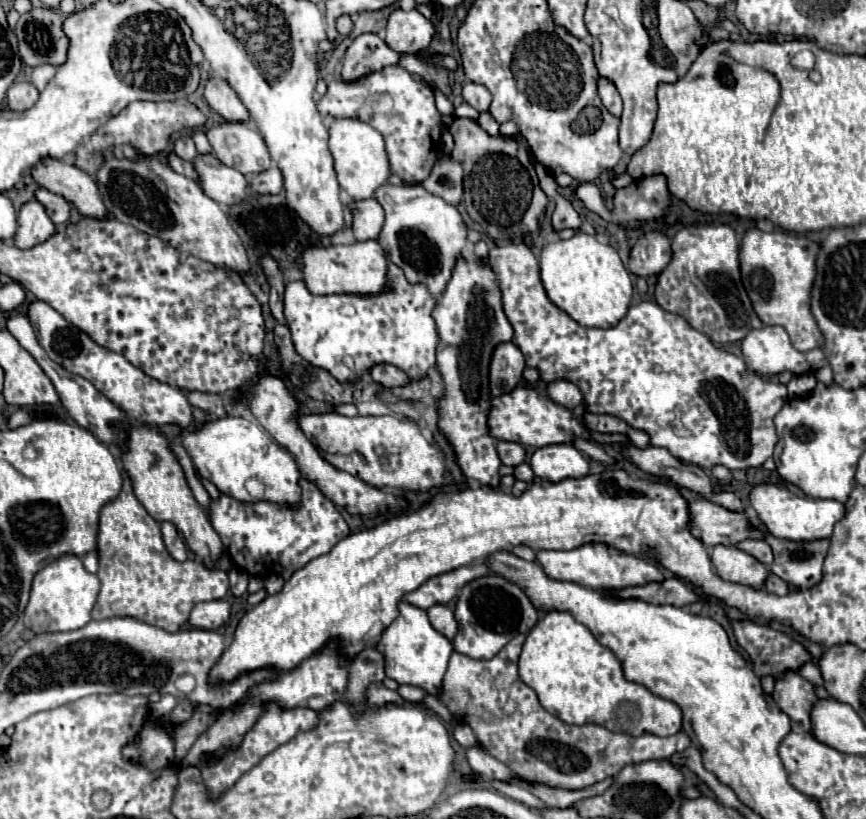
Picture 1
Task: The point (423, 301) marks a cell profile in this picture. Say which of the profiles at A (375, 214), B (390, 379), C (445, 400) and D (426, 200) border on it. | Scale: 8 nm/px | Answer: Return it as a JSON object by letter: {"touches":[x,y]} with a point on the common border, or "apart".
{"A":"apart","B":{"touches":[390,364]},"C":{"touches":[436,332]},"D":{"touches":[411,282]}}

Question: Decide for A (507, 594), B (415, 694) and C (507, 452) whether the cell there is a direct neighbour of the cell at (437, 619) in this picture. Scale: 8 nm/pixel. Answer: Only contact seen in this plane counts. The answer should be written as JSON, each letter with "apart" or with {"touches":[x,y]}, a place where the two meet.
{"A":{"touches":[456,622]},"B":"apart","C":"apart"}

